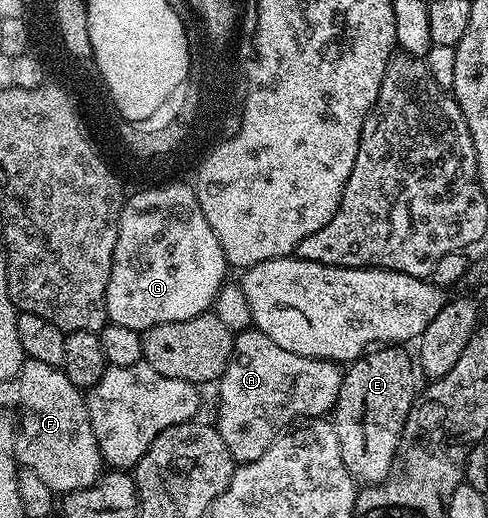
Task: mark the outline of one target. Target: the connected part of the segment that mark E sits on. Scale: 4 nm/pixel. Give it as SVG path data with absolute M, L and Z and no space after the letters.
M378 346L343 371L332 423L340 442L340 458L359 485L380 484L394 461L404 422L416 399L416 364L402 346Z

